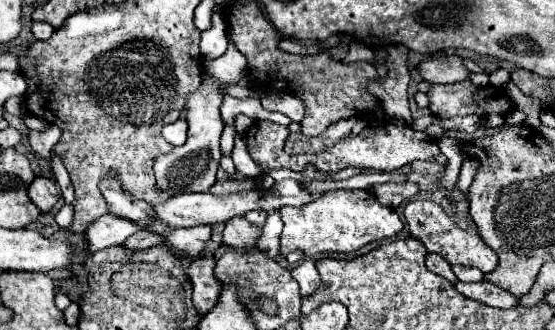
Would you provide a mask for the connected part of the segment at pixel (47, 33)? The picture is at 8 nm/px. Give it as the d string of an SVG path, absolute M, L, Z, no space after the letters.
M34 23L32 25L32 37L36 41L46 41L52 37L52 33L54 33L54 29L48 23Z

